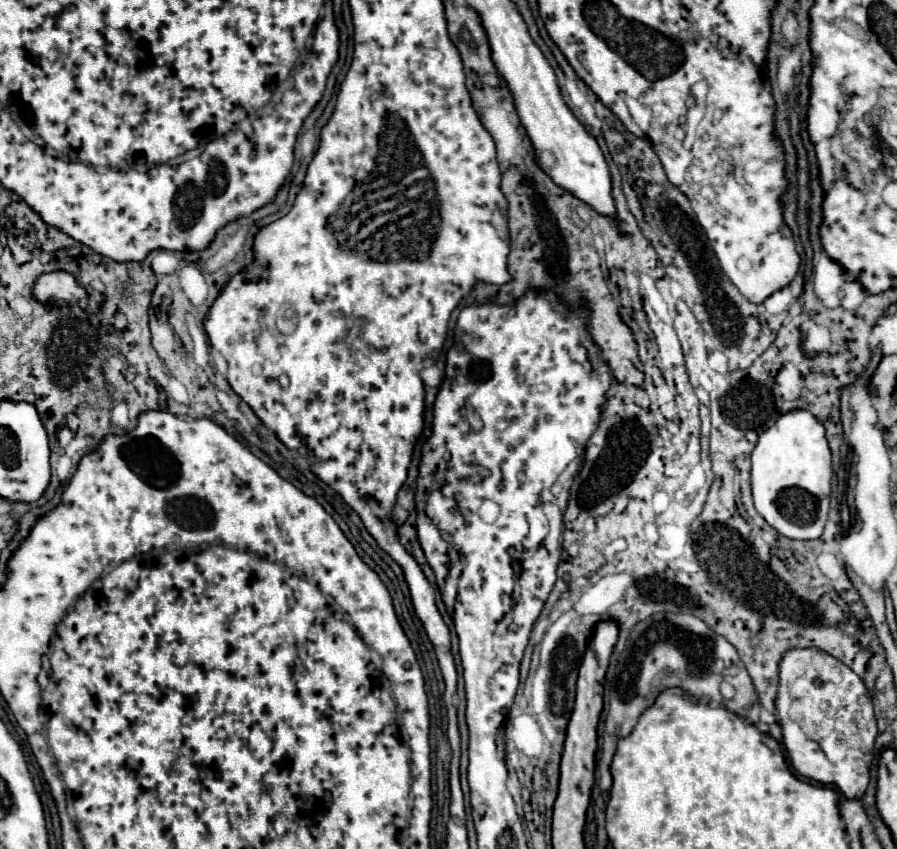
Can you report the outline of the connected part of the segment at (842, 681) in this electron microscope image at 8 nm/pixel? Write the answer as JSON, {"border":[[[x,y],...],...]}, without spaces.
{"border":[[[789,649],[779,663],[775,715],[793,769],[823,785],[837,785],[845,797],[859,799],[869,785],[877,723],[871,695],[857,673],[817,649]]]}

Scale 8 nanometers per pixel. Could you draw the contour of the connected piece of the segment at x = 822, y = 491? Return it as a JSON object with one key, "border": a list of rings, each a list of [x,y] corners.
{"border":[[[789,411],[781,415],[773,427],[763,431],[757,447],[751,455],[751,487],[753,501],[759,515],[781,535],[789,539],[819,539],[823,535],[823,527],[829,513],[829,497],[831,497],[831,449],[825,437],[825,427],[809,413],[809,411]]]}

